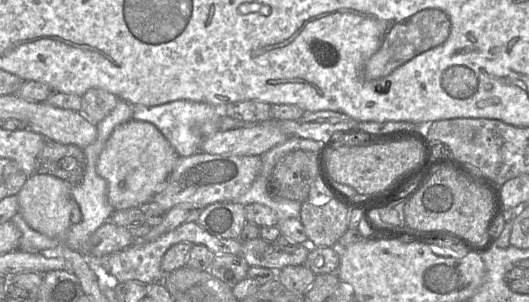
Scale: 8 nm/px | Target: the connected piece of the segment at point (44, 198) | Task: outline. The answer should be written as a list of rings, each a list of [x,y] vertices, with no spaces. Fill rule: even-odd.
[[[34,173],[27,178],[17,194],[19,214],[32,229],[49,238],[62,241],[72,225],[71,212],[74,207],[74,198],[71,186],[61,178],[49,174]]]

